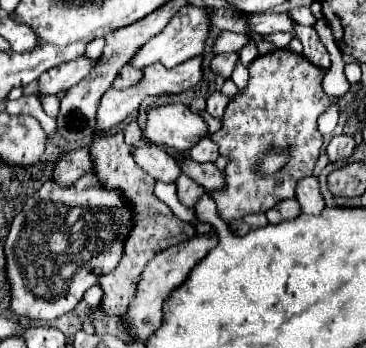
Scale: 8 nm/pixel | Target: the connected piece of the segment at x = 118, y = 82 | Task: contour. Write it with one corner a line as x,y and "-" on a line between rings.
125,65
121,71
119,71
119,75
117,75
117,79
113,81
113,85
111,87
117,87
117,89
127,89
127,87
131,87
133,83
137,83
139,79
141,79
141,71
137,71
135,67
129,67
129,65

